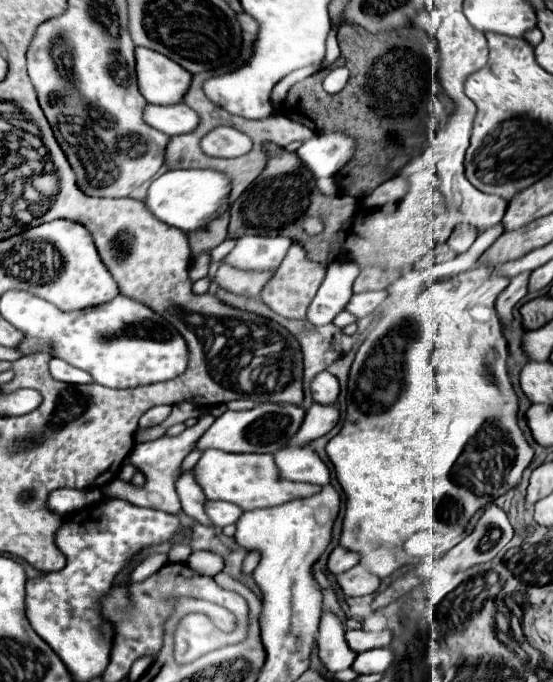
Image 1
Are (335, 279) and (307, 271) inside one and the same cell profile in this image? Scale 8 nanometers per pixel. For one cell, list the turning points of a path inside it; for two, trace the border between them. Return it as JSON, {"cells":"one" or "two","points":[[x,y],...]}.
{"cells":"two","points":[[306,319],[308,308],[324,281],[327,272],[326,266]]}

